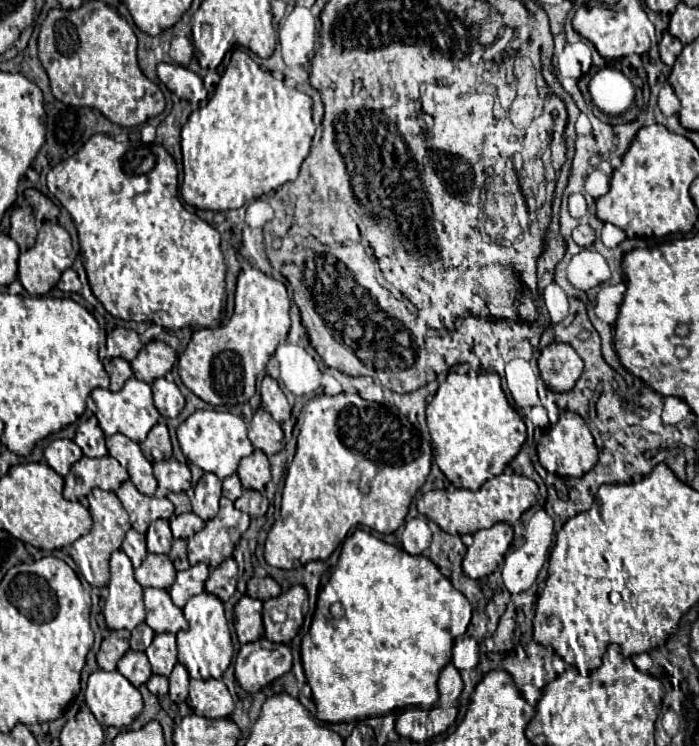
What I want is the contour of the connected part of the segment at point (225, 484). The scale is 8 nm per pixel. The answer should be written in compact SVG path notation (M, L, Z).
M234 473L234 475L230 475L230 477L226 477L224 481L222 481L222 495L224 497L228 497L230 501L236 501L240 495L242 495L242 483L240 483L240 479L238 479L238 475Z

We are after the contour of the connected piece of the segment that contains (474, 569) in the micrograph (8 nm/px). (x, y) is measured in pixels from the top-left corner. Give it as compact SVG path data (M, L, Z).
M496 523L490 529L480 529L474 533L474 543L464 555L462 569L468 577L480 579L496 571L504 561L504 553L512 543L512 527L508 523Z

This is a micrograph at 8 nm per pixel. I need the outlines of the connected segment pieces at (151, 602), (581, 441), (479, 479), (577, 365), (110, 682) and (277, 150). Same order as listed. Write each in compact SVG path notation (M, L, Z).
M144 589L146 603L146 623L154 633L178 633L188 629L188 621L182 615L182 609L176 607L166 589Z
M564 411L560 413L560 419L556 425L552 425L538 441L538 457L546 471L562 477L582 477L588 473L596 461L598 461L598 449L594 445L594 437L584 423L584 419L576 413Z
M450 373L426 409L434 459L454 487L476 491L516 457L526 441L526 425L506 401L498 373Z
M556 341L544 347L538 357L540 376L552 391L572 389L582 375L582 367L584 363L572 347Z
M94 671L88 677L86 705L100 725L126 727L142 711L140 691L118 671Z
M235 49L212 99L206 103L206 107L196 109L182 127L182 199L192 207L196 205L196 209L240 209L250 199L268 194L272 189L298 177L300 165L310 152L310 141L314 134L312 99L294 87L286 87L282 81L274 79L270 71L262 71L245 50Z

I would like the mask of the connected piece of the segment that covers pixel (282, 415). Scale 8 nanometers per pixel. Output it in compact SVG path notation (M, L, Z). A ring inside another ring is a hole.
M266 375L260 385L260 393L262 393L262 409L266 409L278 423L290 419L290 405L286 401L286 395L278 387L276 379Z

